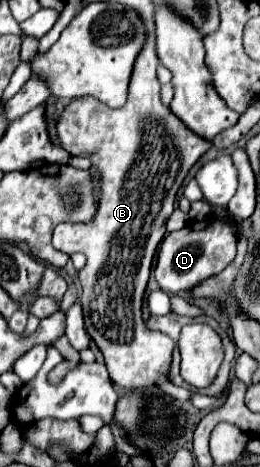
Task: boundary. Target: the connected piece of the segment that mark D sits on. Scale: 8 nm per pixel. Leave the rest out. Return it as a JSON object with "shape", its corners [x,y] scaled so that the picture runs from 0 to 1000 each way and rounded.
{"shape":[[[850,469],[819,478],[796,473],[742,473],[688,495],[650,499],[604,542],[604,572],[588,580],[612,615],[635,627],[696,627],[727,623],[735,615],[765,610],[781,597],[850,585],[912,546],[912,503],[896,499],[888,482]]]}

